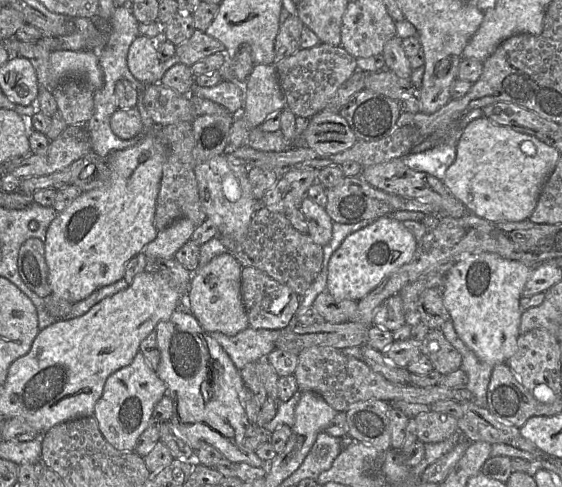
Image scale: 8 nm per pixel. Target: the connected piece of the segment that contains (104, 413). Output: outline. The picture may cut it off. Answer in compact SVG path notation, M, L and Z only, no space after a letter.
M138 351L130 365L109 375L95 405L93 417L102 435L113 447L121 451L134 451L139 436L149 425L157 403L166 393L167 385L149 367L142 352Z

